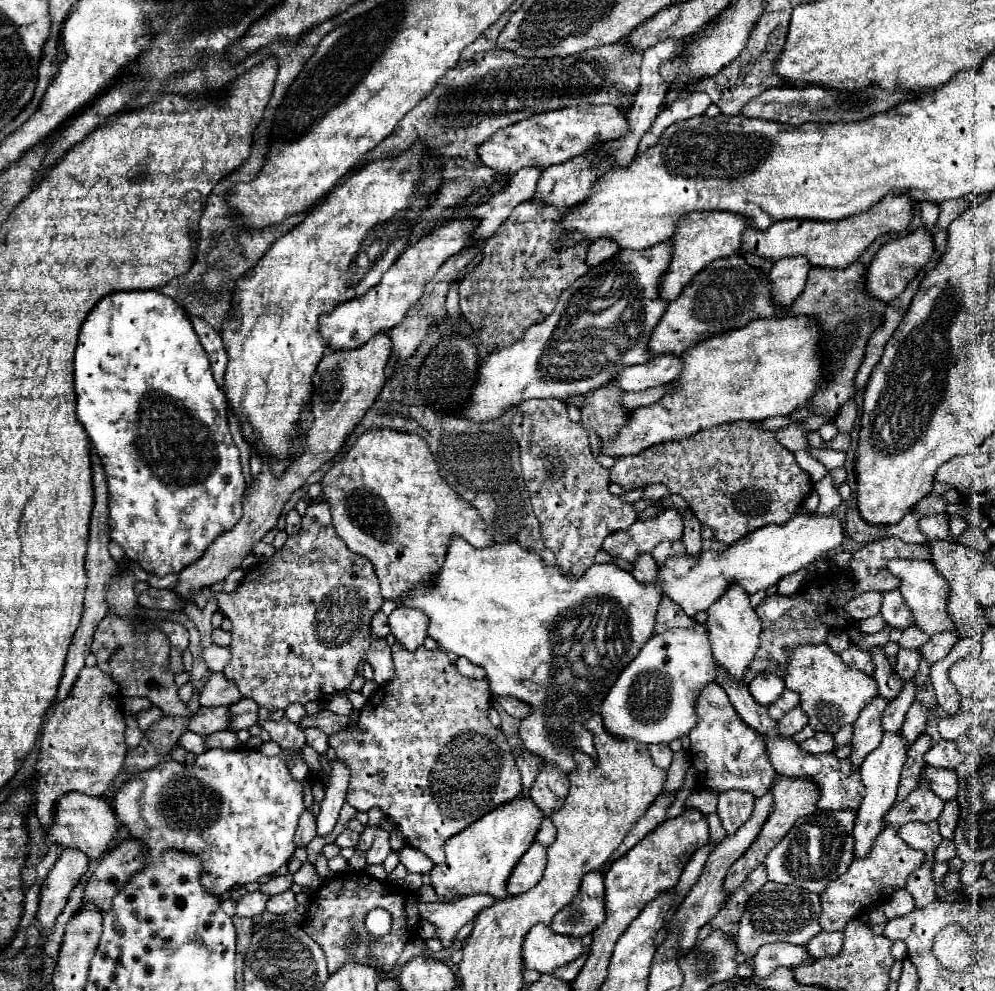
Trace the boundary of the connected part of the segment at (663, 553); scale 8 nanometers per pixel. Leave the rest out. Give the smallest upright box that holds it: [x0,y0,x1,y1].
[651,541,685,565]

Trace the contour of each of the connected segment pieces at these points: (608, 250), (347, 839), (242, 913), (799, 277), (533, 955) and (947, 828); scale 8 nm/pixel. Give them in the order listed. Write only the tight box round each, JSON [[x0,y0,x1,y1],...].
[[587,239,619,267],[335,829,359,849],[235,891,267,917],[769,257,811,311],[523,923,583,973],[939,801,959,839]]

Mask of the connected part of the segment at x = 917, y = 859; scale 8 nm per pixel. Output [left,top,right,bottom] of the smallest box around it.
[821,825,925,931]

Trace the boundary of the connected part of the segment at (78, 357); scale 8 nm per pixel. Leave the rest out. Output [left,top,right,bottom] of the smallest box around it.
[75,291,245,577]

